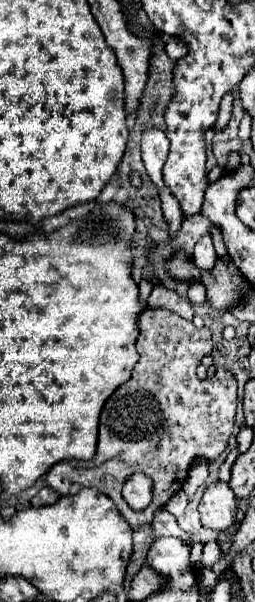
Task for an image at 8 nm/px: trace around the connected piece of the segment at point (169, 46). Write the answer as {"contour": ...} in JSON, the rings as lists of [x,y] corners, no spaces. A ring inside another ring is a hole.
{"contour":[[[177,36],[175,38],[169,38],[169,42],[165,44],[165,54],[171,58],[171,60],[179,60],[187,54],[187,44],[183,44],[183,40],[179,40]]]}

